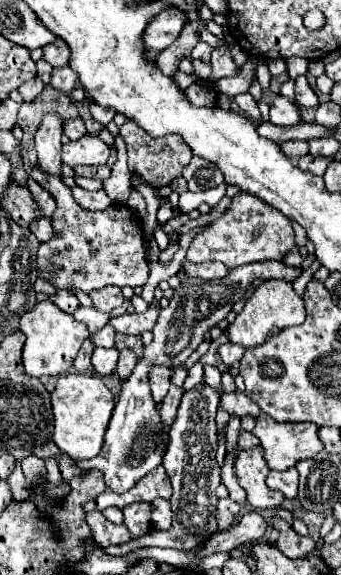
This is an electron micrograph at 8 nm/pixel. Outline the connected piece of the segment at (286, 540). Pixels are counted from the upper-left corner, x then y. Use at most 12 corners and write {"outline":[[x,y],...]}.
{"outline":[[285,520],[275,546],[287,558],[307,558],[315,550],[309,536],[297,536]]}

